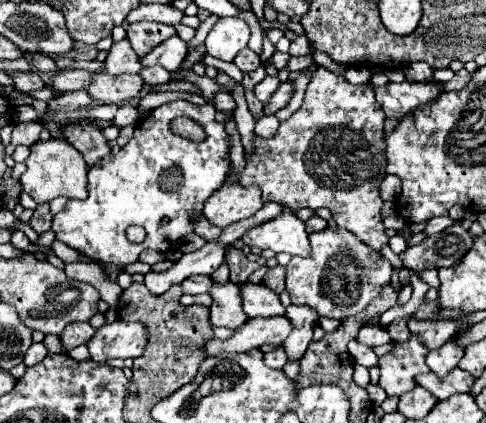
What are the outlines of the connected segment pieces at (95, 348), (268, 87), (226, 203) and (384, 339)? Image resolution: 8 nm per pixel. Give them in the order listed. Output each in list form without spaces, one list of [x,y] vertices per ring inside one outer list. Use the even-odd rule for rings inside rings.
[[[112,322],[96,330],[88,340],[90,358],[96,362],[106,362],[112,358],[138,358],[144,352],[148,334],[142,324]]]
[[[266,76],[260,84],[254,86],[254,96],[256,96],[262,104],[268,104],[268,102],[270,102],[270,96],[272,96],[274,90],[278,88],[278,84],[280,84],[280,82],[278,82],[276,76],[274,76],[274,78],[272,78],[272,76]]]
[[[224,184],[204,204],[204,216],[210,224],[226,228],[238,220],[250,218],[262,208],[260,190],[256,186],[244,188],[238,184]]]
[[[362,326],[358,332],[358,342],[374,348],[374,346],[382,346],[390,342],[390,336],[386,330],[382,330],[380,326]]]

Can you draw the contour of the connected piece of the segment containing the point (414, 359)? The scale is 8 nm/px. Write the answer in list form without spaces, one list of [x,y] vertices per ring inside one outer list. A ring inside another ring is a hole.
[[[412,334],[406,342],[394,342],[392,350],[378,360],[380,386],[388,396],[400,396],[410,388],[416,388],[414,376],[426,374],[428,348],[420,342],[420,336]]]

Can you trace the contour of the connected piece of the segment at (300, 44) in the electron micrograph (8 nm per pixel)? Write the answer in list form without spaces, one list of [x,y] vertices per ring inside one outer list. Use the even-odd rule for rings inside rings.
[[[298,36],[290,44],[290,56],[308,56],[310,54],[310,42],[306,36]]]

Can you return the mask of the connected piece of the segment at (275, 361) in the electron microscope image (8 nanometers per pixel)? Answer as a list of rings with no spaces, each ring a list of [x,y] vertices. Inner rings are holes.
[[[283,347],[276,348],[274,352],[264,354],[264,362],[266,362],[266,366],[270,366],[270,368],[278,368],[278,370],[280,370],[280,368],[286,364],[286,360],[288,360],[288,356],[286,356]]]

